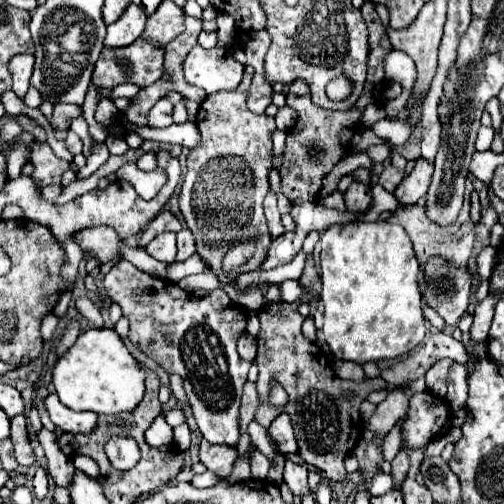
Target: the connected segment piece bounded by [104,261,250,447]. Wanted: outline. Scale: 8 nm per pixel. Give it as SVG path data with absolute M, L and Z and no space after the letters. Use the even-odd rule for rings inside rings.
M128 261L116 263L106 273L104 297L118 303L124 317L128 317L130 341L148 349L152 359L168 373L178 373L182 377L184 391L204 439L236 447L240 439L238 413L242 387L250 367L250 361L244 361L236 351L236 341L246 327L242 307L234 303L224 289L216 289L204 299L176 287L172 281L138 271Z

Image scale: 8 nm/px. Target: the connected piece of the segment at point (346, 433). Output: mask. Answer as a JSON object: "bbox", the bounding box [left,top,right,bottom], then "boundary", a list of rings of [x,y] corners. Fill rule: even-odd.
{"bbox":[256,303,386,475],"boundary":[[[272,303],[262,309],[260,317],[260,333],[256,337],[258,341],[258,355],[256,365],[260,369],[258,375],[258,393],[260,393],[260,409],[256,411],[256,421],[268,429],[268,419],[276,415],[272,409],[268,409],[268,381],[276,379],[286,389],[290,401],[284,407],[284,411],[292,419],[294,435],[298,441],[298,455],[308,463],[320,469],[324,475],[346,475],[344,459],[352,451],[350,441],[358,439],[358,433],[362,429],[360,419],[360,405],[372,391],[380,391],[386,387],[386,381],[382,377],[366,377],[364,381],[344,381],[340,379],[332,367],[326,361],[326,355],[316,347],[316,343],[308,341],[302,335],[302,323],[304,317],[298,313],[300,303]],[[346,391],[354,391],[356,397],[352,401],[346,401],[342,395]]]}

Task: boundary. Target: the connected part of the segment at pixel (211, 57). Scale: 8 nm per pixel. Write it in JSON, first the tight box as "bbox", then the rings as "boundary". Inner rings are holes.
{"bbox":[182,45,244,93],"boundary":[[[200,45],[190,49],[182,67],[186,81],[204,89],[206,93],[234,91],[240,85],[244,71],[244,65],[234,59],[230,49],[202,49]]]}

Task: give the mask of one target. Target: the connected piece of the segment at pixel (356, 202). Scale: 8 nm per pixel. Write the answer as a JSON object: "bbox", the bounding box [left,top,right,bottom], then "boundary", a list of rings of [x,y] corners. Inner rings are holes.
{"bbox":[344,181,372,211],"boundary":[[[354,181],[344,193],[344,201],[346,201],[348,211],[366,211],[370,207],[370,203],[372,203],[370,187]]]}

